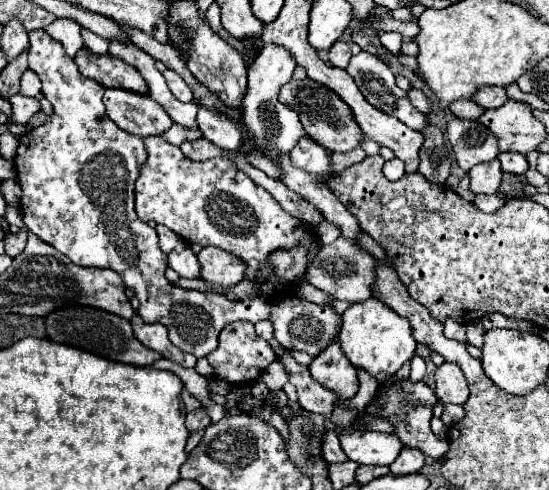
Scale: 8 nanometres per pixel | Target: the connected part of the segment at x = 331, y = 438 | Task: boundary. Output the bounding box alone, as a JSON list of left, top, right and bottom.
[324,432,348,464]

